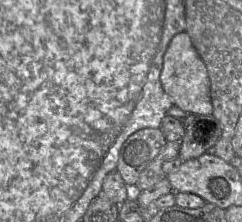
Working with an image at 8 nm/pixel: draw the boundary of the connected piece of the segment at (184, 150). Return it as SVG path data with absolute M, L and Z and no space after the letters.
M188 114L183 122L188 122L181 140L179 157L183 161L197 158L208 152L214 154L214 145L219 140L222 128L220 122L211 115Z

